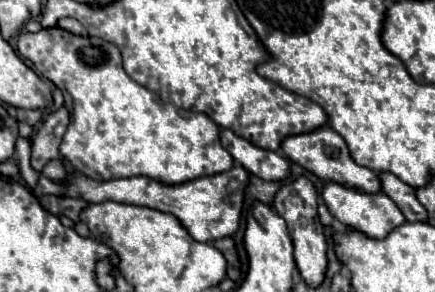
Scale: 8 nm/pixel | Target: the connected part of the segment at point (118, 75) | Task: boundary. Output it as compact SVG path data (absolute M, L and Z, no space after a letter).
M55 26L43 28L35 34L21 32L17 36L17 50L23 58L31 60L33 66L65 96L65 106L71 112L71 122L67 126L67 134L63 134L59 150L75 170L95 180L149 176L165 184L181 184L193 178L225 172L233 166L231 154L219 142L219 126L203 112L181 112L171 104L161 102L159 94L131 80L123 70L121 54L115 44L101 38L77 36Z

